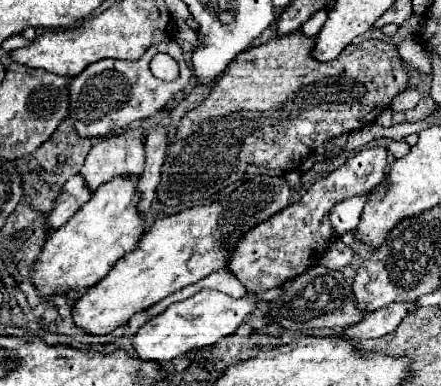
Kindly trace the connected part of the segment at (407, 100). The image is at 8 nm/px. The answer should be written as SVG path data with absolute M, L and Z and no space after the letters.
M408 88L408 90L404 90L402 94L398 94L396 96L396 100L392 102L392 110L394 112L400 112L400 110L410 110L410 108L414 108L416 104L418 104L418 100L420 100L420 92L418 90L414 90L414 88Z

